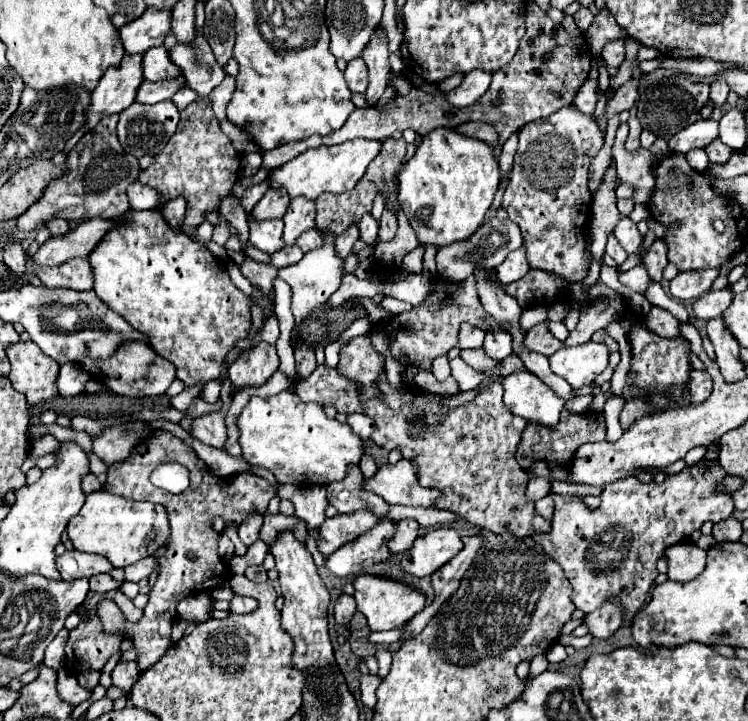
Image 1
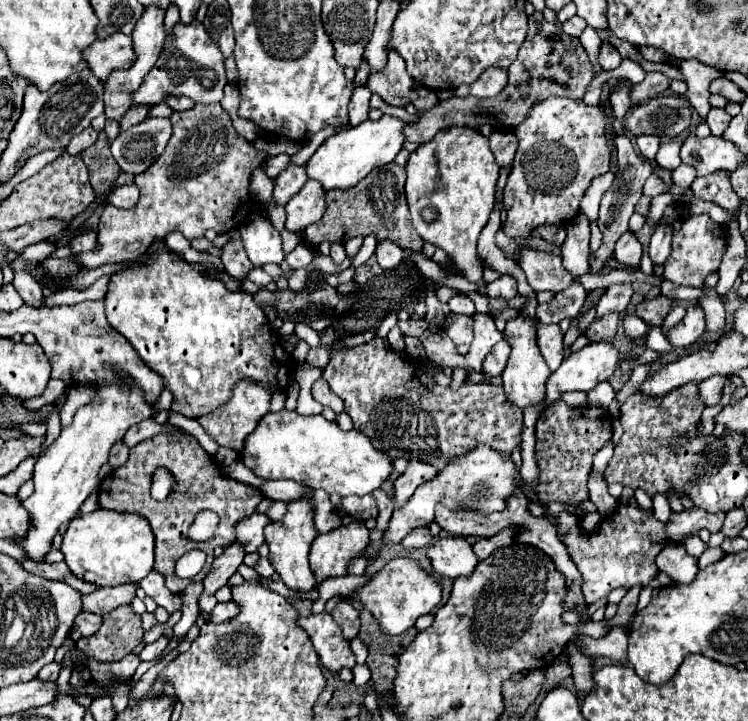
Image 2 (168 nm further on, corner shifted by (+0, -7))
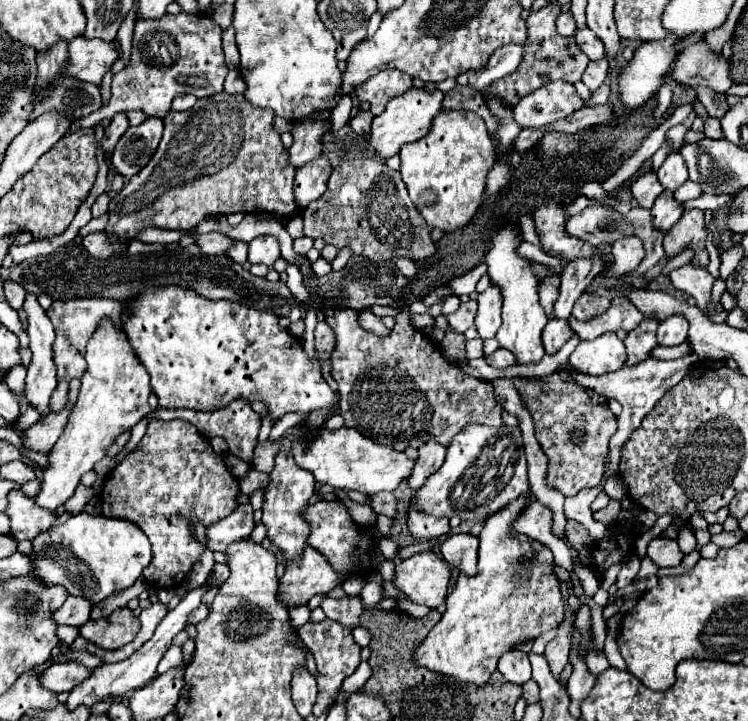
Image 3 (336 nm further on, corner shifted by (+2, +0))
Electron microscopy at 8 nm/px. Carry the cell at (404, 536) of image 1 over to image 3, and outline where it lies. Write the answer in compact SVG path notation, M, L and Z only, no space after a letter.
M410 507L408 527L416 539L434 539L450 531L450 521L446 517L430 517L416 507Z

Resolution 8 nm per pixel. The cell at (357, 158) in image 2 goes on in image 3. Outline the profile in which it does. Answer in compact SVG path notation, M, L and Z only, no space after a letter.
M410 87L410 91L406 91L402 97L394 97L386 105L386 111L382 115L374 117L374 121L372 121L372 135L366 141L368 147L370 147L370 151L376 157L388 159L388 157L396 155L402 145L426 137L430 133L434 117L442 109L442 105L440 105L442 99L444 99L442 91L438 91L438 89L426 91L426 89L418 89L418 87Z

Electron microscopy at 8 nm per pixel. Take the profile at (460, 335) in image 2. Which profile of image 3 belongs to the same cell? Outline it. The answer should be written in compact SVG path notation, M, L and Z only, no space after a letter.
M468 301L462 303L456 313L448 315L448 323L454 327L454 331L464 333L474 325L474 315L476 315L476 301Z

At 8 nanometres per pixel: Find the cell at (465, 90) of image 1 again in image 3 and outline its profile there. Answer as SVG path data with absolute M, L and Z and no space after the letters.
M520 45L500 47L498 51L494 51L494 55L490 57L490 61L484 67L462 73L458 77L458 83L474 87L476 91L484 91L484 87L488 87L496 79L510 75L518 67L518 63L522 61L522 55L524 55L524 49Z

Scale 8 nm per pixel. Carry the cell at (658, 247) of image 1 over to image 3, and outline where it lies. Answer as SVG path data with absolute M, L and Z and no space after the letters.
M664 191L664 193L656 199L656 203L654 203L654 207L652 207L650 211L652 211L652 221L654 221L654 225L656 225L658 229L662 229L662 231L668 231L674 223L678 223L678 219L680 219L682 213L684 213L684 207L674 199L672 191Z

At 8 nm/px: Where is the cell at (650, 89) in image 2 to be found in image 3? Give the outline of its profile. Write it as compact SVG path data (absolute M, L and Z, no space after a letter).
M704 41L686 47L674 65L672 81L686 87L708 87L716 93L726 93L732 87L730 67L724 55L714 53Z

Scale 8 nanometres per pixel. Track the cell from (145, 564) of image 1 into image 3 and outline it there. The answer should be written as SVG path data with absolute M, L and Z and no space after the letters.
M68 597L66 603L54 611L54 623L58 625L74 625L80 627L90 617L90 603L82 597Z

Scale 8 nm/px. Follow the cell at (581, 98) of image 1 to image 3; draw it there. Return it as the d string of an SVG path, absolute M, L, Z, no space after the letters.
M608 59L590 61L588 67L586 67L586 71L584 71L584 75L582 75L582 81L584 81L584 85L590 91L594 91L594 89L598 89L604 83L606 75L608 75Z

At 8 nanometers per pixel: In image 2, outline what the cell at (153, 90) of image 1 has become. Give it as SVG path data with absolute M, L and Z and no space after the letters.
M132 106L132 108L128 110L128 114L122 118L120 128L122 128L122 130L126 130L126 128L130 128L130 126L134 126L134 124L142 122L144 118L148 118L150 110L152 110L152 106Z

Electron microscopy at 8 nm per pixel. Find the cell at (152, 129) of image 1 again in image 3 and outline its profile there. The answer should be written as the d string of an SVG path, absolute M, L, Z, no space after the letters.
M150 117L144 123L130 127L118 141L112 157L116 171L126 179L142 171L162 139L162 129L164 123L158 117Z

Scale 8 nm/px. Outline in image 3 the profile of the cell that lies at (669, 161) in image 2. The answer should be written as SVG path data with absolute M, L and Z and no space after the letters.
M676 125L676 127L672 127L672 129L666 133L666 139L674 145L674 151L678 151L678 149L682 147L682 141L684 141L686 131L688 131L688 127L684 127L684 125Z

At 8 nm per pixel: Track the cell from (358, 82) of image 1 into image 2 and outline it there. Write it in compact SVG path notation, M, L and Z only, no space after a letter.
M360 84L360 86L354 88L354 94L352 94L352 100L350 100L350 106L348 106L352 126L358 126L358 124L362 124L368 118L370 96L372 96L372 92L368 90L366 84Z

